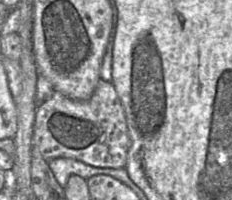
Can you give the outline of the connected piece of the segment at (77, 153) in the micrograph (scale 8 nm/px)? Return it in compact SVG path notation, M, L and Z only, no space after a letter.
M100 79L92 96L88 100L73 100L60 92L54 91L49 100L37 106L33 146L37 148L46 162L63 157L75 159L94 167L125 168L130 145L131 140L128 134L124 108L112 82Z

